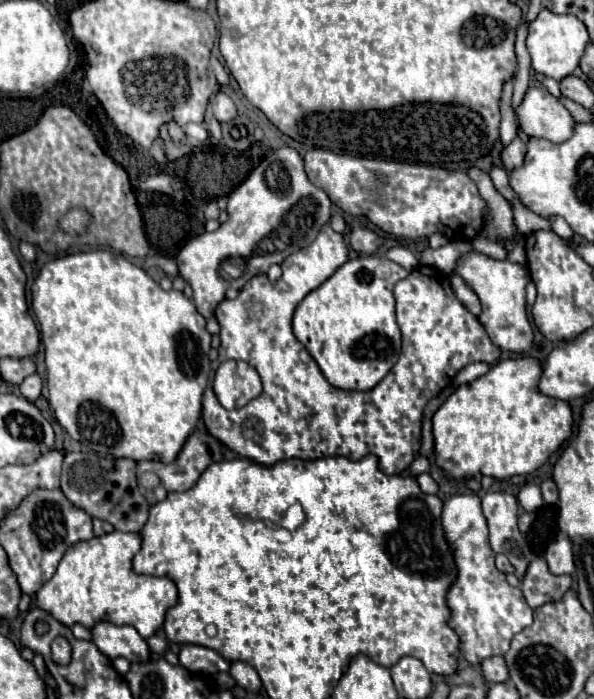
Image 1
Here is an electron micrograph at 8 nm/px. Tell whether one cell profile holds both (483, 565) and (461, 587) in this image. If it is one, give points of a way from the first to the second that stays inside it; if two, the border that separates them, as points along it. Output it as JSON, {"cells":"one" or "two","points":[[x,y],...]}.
{"cells":"one","points":[[472,570],[462,575]]}

